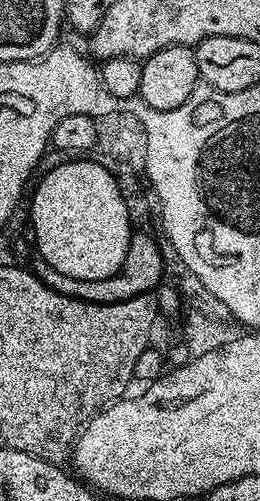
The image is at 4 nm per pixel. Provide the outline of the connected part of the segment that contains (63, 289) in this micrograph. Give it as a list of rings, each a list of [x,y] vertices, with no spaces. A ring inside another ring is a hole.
[[[132,231],[130,233],[125,262],[118,272],[113,272],[109,278],[104,280],[69,278],[57,270],[53,270],[53,266],[49,266],[43,260],[36,259],[34,263],[33,271],[41,282],[45,282],[45,286],[49,286],[66,296],[72,296],[75,300],[84,300],[94,304],[116,304],[132,300],[146,292],[155,292],[164,283],[162,280],[163,276],[165,277],[163,249],[160,242],[155,241],[147,232]]]

